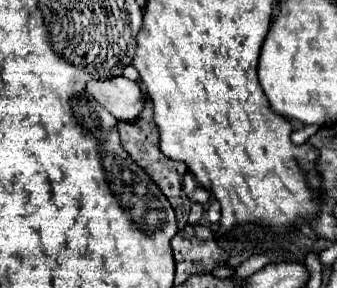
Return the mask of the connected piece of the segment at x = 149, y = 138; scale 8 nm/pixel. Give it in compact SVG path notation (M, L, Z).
M150 100L146 102L146 108L142 110L138 120L134 120L134 122L118 122L118 132L120 132L120 138L122 138L124 150L132 156L132 160L136 164L140 164L140 168L144 168L150 174L150 178L158 184L158 188L170 200L170 204L172 204L172 208L176 212L176 218L178 218L178 228L182 230L188 224L188 214L190 214L190 206L192 206L188 196L182 192L182 178L188 172L188 166L184 162L174 162L174 160L170 160L170 158L166 158L162 154L162 150L158 146L158 126L156 126L156 122L152 118L152 102Z

